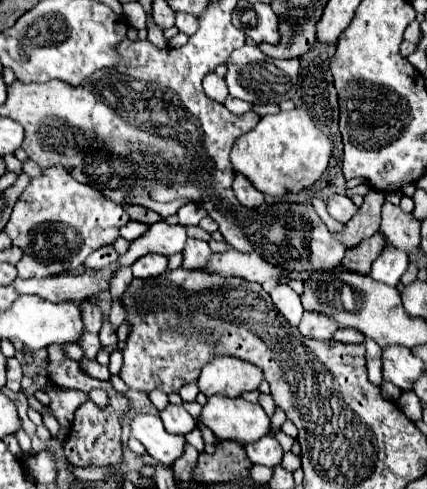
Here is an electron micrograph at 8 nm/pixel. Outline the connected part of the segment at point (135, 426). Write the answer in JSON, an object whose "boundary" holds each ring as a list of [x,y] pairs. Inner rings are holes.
{"boundary":[[[134,415],[130,419],[130,437],[138,439],[156,461],[166,465],[172,465],[184,451],[184,437],[168,433],[158,415]]]}

